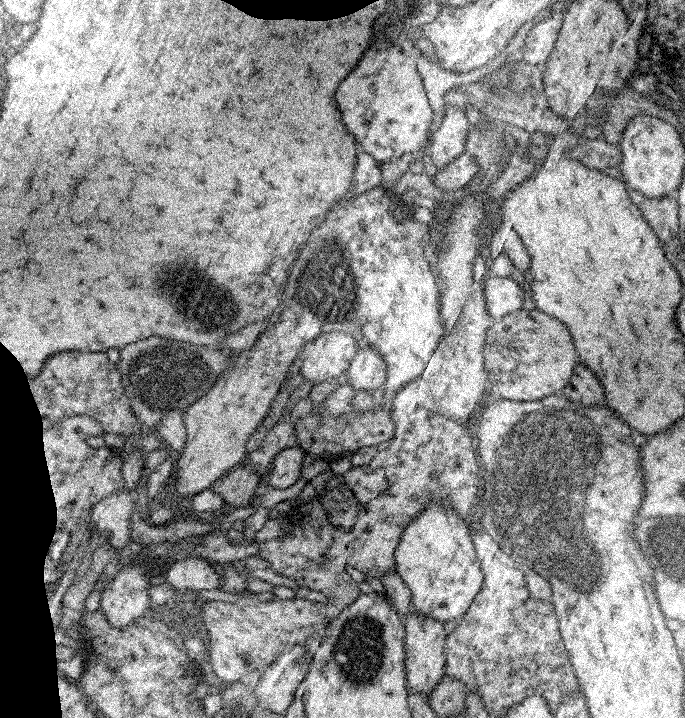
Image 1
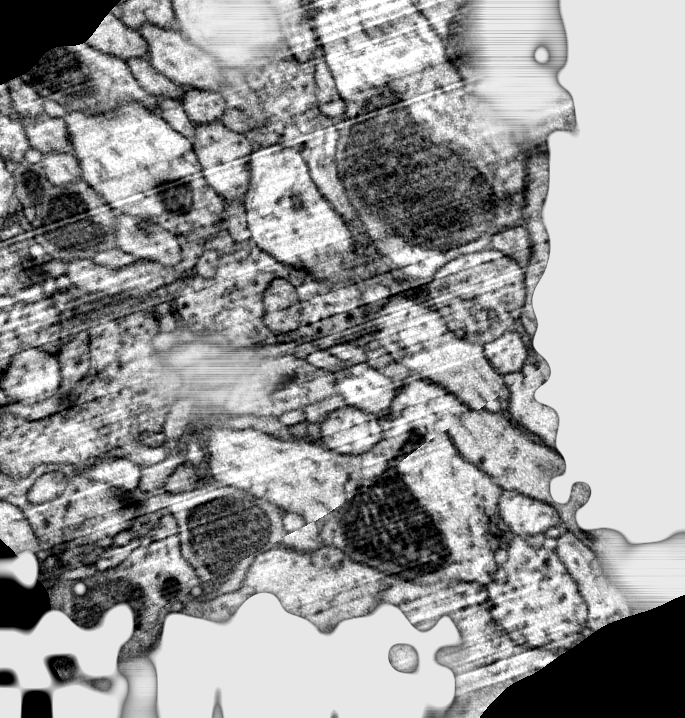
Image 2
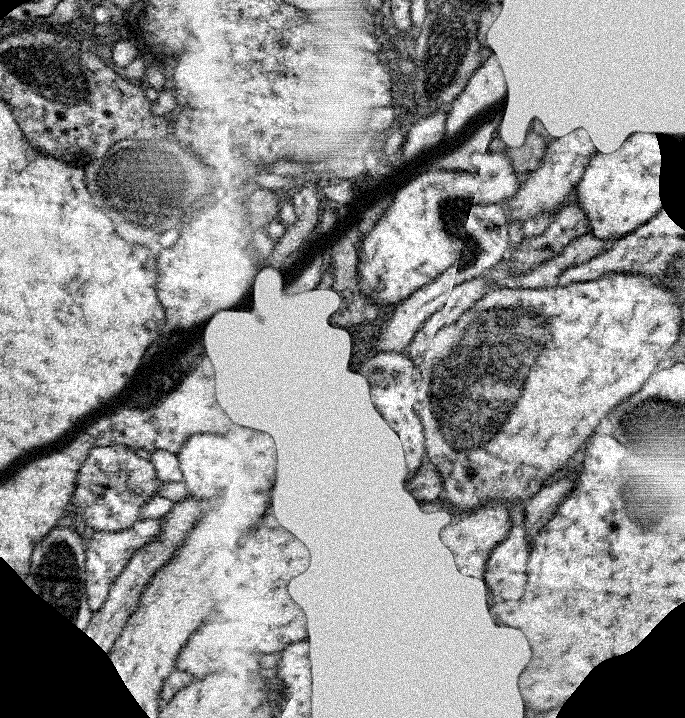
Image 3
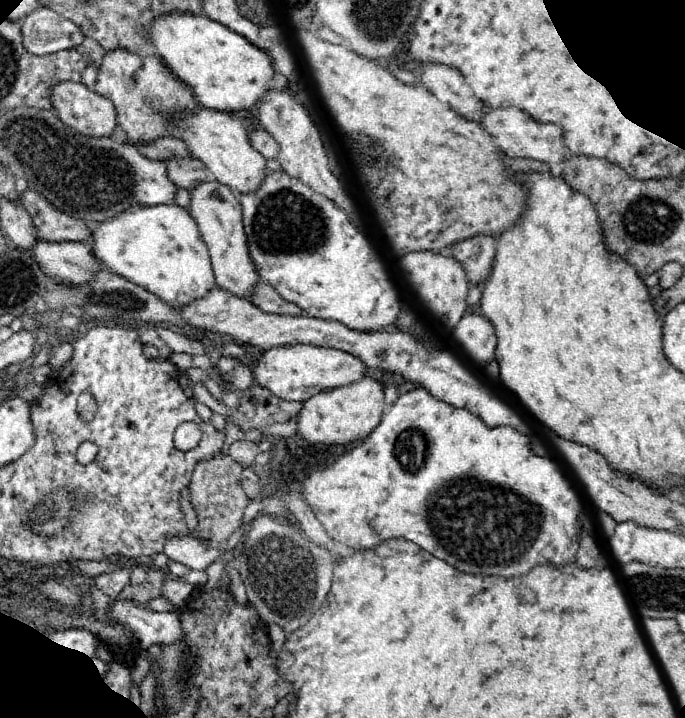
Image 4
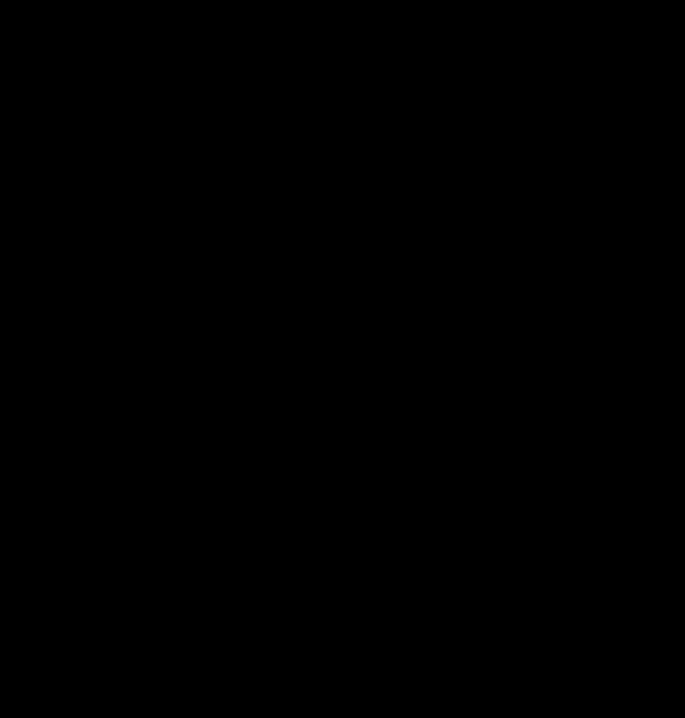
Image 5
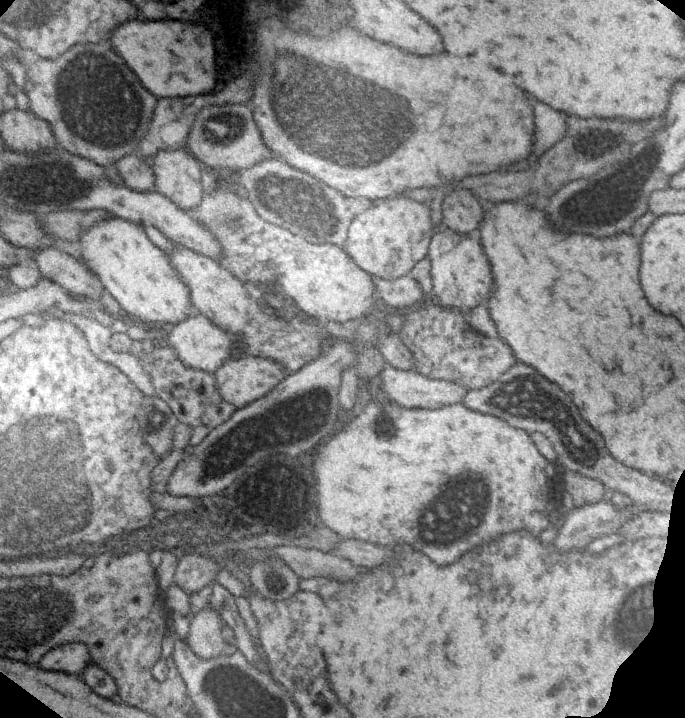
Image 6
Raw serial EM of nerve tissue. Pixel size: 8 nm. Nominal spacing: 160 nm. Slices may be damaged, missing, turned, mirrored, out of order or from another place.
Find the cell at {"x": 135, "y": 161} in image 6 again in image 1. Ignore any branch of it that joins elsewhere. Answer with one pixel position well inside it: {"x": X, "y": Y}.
{"x": 450, "y": 699}

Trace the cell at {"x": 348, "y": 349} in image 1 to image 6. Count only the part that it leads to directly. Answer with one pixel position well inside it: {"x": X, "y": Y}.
{"x": 241, "y": 380}

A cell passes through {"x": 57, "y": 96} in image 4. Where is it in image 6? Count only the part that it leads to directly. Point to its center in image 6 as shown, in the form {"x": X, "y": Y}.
{"x": 21, "y": 130}

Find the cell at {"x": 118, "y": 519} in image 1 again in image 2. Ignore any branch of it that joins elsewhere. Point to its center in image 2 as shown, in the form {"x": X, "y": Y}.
{"x": 126, "y": 473}

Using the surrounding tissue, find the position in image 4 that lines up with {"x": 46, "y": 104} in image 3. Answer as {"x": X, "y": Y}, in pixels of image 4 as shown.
{"x": 209, "y": 667}

